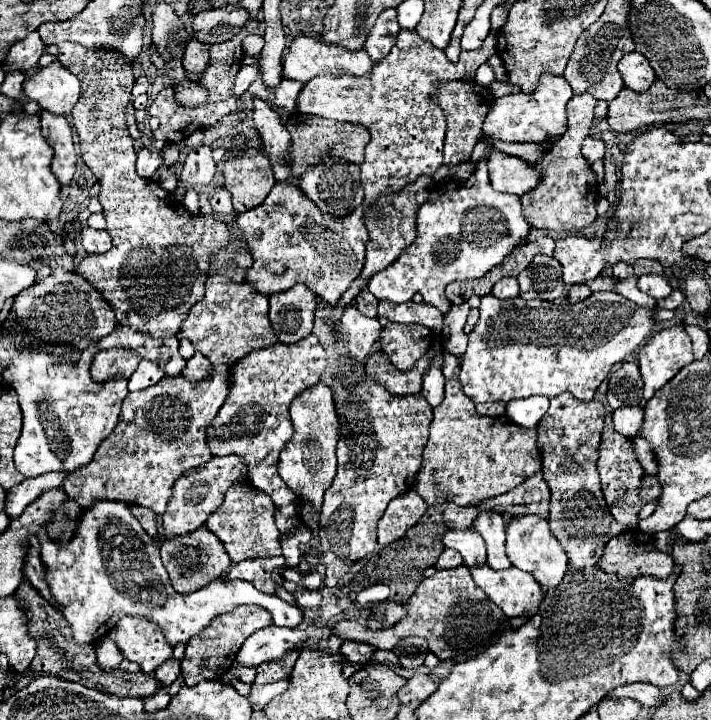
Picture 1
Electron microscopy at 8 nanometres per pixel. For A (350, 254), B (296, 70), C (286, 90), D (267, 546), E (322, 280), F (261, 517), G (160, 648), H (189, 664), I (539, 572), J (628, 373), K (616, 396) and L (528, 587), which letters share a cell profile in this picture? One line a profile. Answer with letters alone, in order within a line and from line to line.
A E
B
C
D F
G
H
I
J K
L

